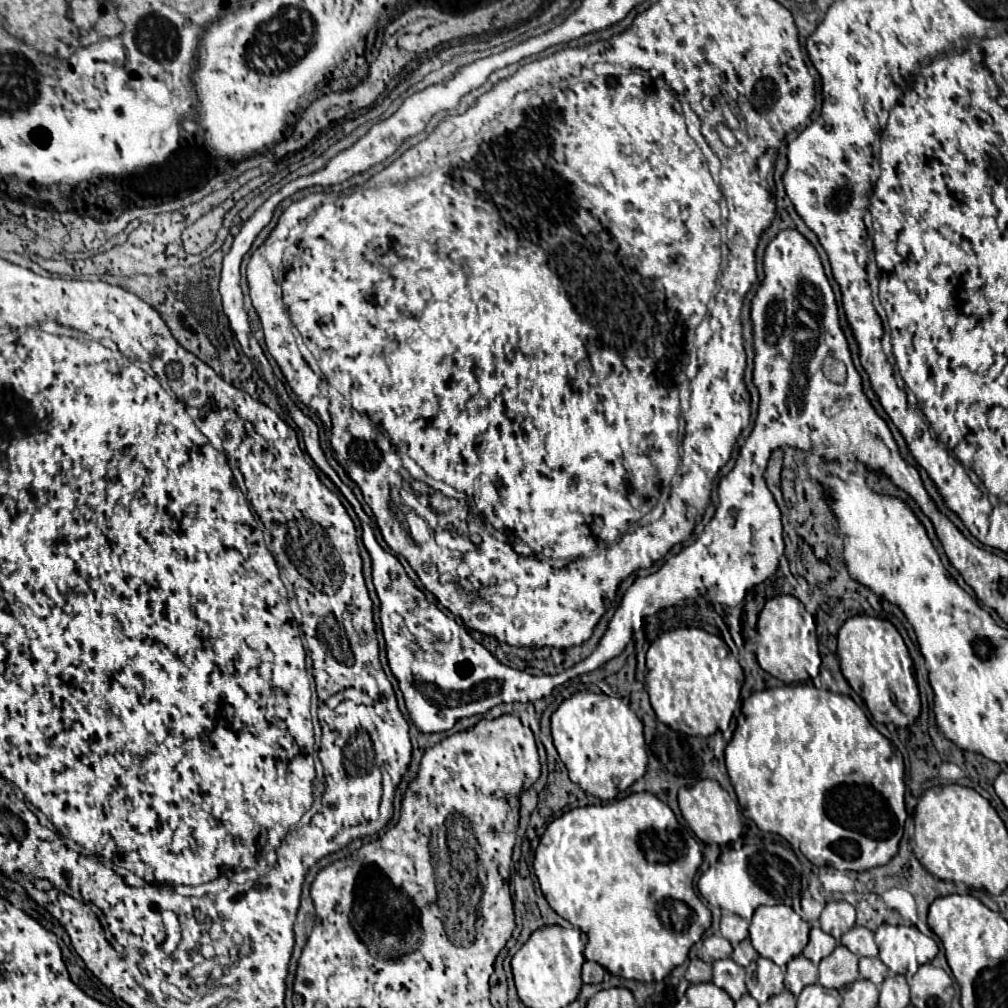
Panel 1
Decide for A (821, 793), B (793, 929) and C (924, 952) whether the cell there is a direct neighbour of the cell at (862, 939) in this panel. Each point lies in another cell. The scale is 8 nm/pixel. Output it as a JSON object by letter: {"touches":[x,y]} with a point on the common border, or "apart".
{"A":"apart","B":"apart","C":{"touches":[876,944]}}

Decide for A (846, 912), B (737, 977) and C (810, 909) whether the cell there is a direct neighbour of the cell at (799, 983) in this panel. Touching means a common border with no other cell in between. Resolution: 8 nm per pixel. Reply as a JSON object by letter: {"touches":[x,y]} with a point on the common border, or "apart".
{"A":"apart","B":"apart","C":"apart"}

